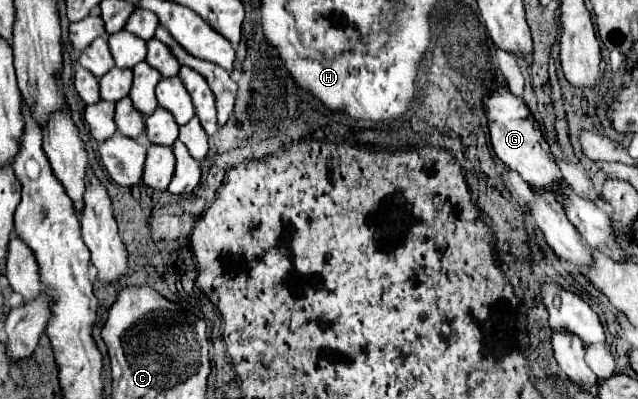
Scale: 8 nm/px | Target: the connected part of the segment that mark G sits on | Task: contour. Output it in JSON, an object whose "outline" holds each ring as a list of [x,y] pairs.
{"outline":[[[507,84],[499,86],[491,94],[483,96],[483,110],[487,114],[489,122],[489,136],[491,136],[491,146],[495,154],[519,176],[529,184],[537,188],[555,188],[555,182],[561,180],[561,172],[555,166],[555,158],[549,152],[547,142],[543,140],[543,134],[539,130],[537,120],[531,116],[529,106],[525,100],[509,90]]]}

